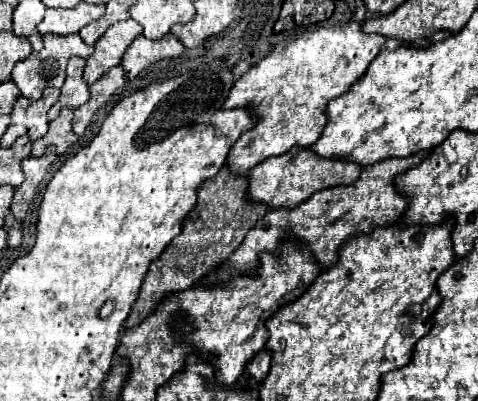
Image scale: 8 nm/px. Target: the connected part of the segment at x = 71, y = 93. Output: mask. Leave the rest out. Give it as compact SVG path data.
M72 57L72 59L68 61L66 81L64 81L64 85L62 85L62 89L60 89L60 99L56 101L56 105L50 107L48 119L58 117L58 113L60 113L62 107L72 107L72 109L76 109L76 107L80 107L82 103L88 101L88 97L90 97L88 85L86 85L84 79L82 79L84 65L86 65L86 61L84 61L82 57Z

